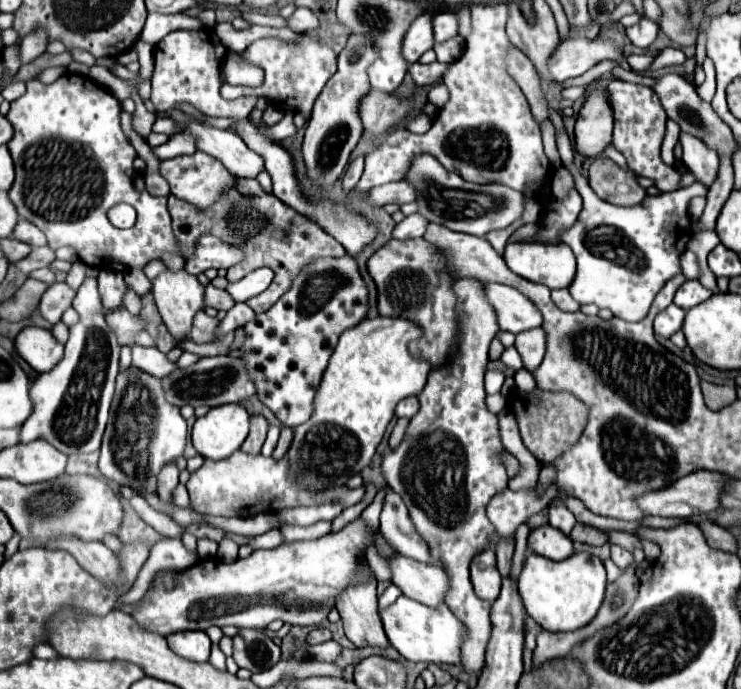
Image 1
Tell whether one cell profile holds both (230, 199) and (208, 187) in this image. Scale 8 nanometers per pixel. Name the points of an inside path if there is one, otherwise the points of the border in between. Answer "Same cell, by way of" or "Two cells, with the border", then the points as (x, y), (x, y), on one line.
Two cells, with the border (207, 209), (210, 205), (214, 204), (214, 201), (219, 199), (224, 187), (234, 182), (234, 179)

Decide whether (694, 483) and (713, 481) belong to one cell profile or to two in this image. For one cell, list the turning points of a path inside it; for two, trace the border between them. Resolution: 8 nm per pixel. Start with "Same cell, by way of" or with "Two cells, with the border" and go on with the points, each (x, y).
Same cell, by way of (704, 484)

